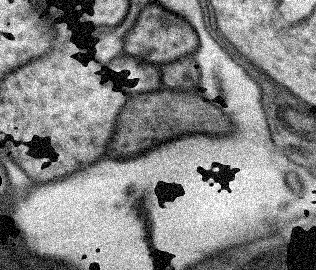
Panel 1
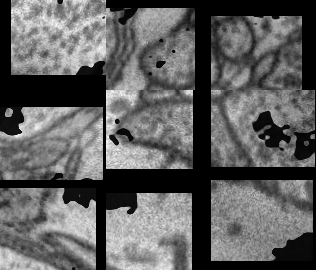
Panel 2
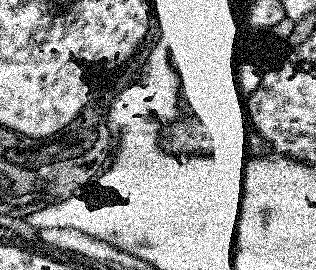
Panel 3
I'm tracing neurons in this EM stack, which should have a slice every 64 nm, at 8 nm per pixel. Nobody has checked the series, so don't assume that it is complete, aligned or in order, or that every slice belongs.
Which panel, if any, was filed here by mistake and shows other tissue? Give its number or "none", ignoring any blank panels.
none

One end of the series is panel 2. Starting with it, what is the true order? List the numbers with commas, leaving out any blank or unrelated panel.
2, 3, 1

